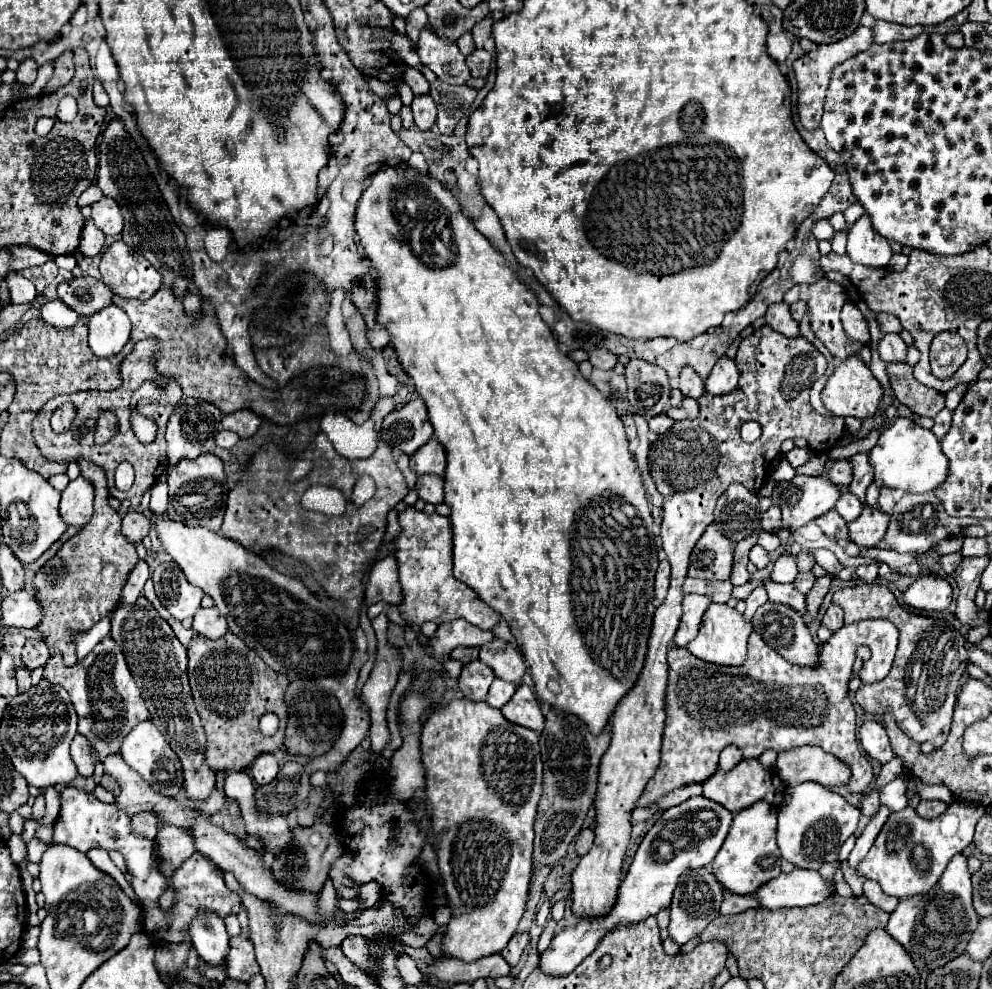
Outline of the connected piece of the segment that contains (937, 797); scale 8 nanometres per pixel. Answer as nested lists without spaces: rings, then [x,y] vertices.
[[[904,777],[906,783],[914,783],[918,787],[918,795],[926,801],[942,801],[942,803],[954,803],[954,795],[944,787],[944,785],[924,785],[922,781],[918,779],[912,779],[912,777]]]

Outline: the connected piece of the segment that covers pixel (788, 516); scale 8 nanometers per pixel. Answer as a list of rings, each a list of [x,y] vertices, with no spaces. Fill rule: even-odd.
[[[796,475],[792,481],[780,481],[774,487],[772,503],[782,507],[782,527],[798,529],[834,509],[838,497],[840,487],[826,475]]]

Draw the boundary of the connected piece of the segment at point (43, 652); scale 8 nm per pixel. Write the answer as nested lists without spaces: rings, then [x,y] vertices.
[[[28,639],[22,649],[22,663],[26,669],[34,671],[38,667],[44,667],[50,659],[50,649],[42,639]]]

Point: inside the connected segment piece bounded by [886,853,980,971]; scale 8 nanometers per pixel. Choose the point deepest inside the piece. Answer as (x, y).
(934, 927)

